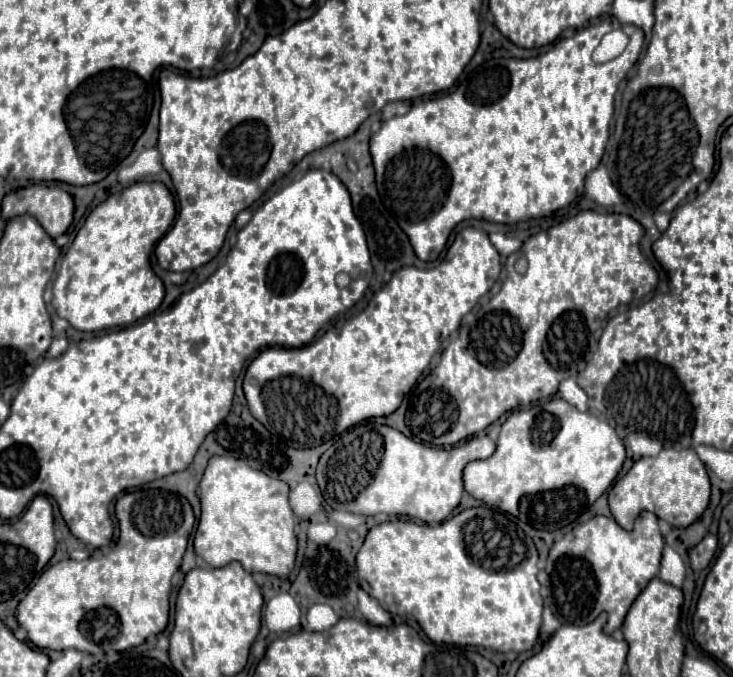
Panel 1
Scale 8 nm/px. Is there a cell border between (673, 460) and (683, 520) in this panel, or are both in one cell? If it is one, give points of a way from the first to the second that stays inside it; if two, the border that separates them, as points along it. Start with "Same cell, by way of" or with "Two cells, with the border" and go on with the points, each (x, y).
Same cell, by way of (687, 510), (689, 518)

